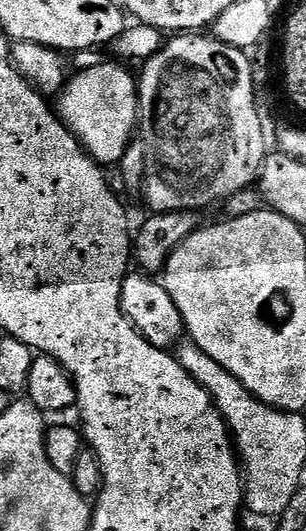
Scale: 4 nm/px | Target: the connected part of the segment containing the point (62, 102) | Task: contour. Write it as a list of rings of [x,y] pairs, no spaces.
[[[124,64],[93,65],[82,73],[75,72],[61,89],[55,105],[67,128],[77,136],[86,153],[102,167],[116,166],[135,140],[139,85],[124,69]]]

